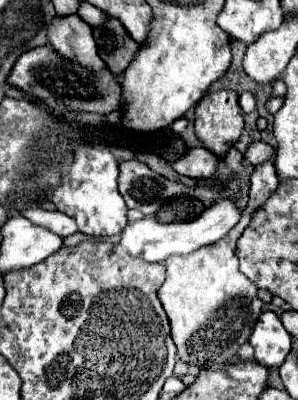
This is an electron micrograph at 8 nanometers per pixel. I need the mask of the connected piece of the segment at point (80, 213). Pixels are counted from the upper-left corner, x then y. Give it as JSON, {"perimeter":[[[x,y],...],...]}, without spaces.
{"perimeter":[[[81,145],[75,151],[69,175],[61,179],[59,187],[47,191],[47,199],[57,207],[57,211],[73,217],[81,233],[93,237],[113,237],[127,225],[127,205],[117,191],[117,177],[119,161],[105,145]]]}

